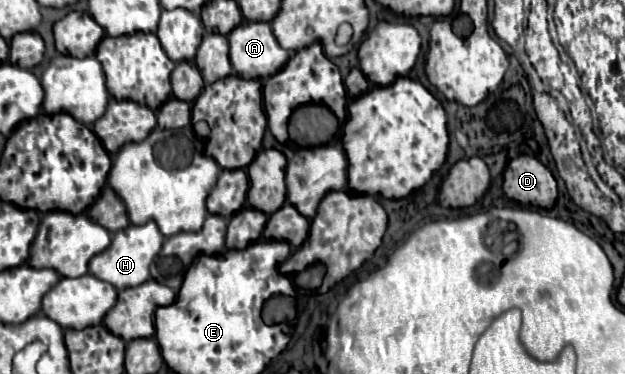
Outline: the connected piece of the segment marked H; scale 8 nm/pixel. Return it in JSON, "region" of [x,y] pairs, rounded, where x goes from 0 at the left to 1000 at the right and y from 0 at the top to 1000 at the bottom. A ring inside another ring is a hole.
{"region":[[[240,588],[227,604],[205,604],[202,615],[179,626],[179,652],[144,695],[144,706],[141,706],[144,733],[150,733],[154,743],[163,743],[166,754],[176,754],[186,775],[224,765],[227,754],[234,754],[240,743],[240,701],[256,674],[259,647],[262,647],[262,631],[256,626],[246,588]]]}

